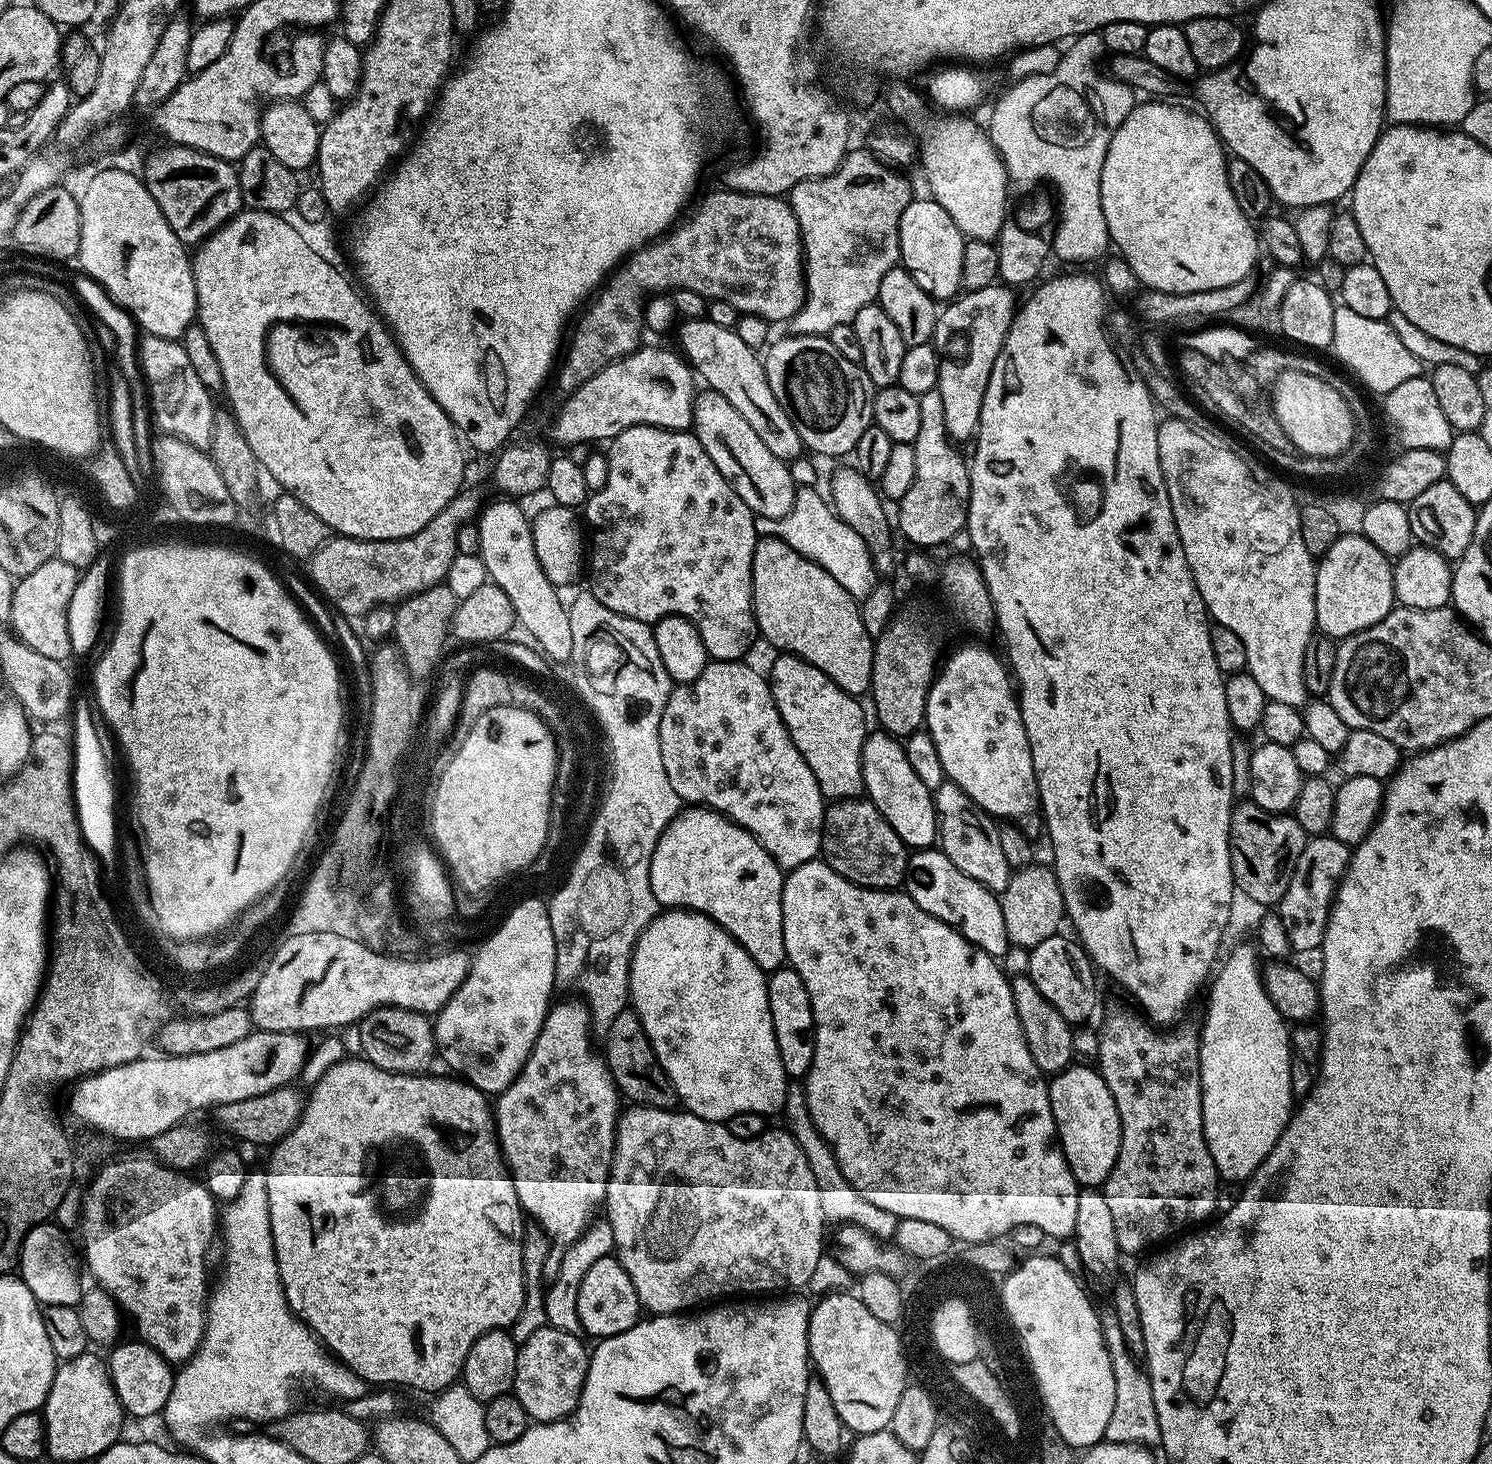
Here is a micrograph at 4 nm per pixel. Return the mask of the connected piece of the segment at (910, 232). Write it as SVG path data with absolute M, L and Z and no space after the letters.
M914 198L902 214L898 238L900 239L900 264L903 268L926 290L926 294L932 296L933 300L951 301L957 295L956 290L959 291L962 286L960 278L966 243L966 237L958 230L954 218L950 218L950 214L942 210L938 201L931 198L925 200Z

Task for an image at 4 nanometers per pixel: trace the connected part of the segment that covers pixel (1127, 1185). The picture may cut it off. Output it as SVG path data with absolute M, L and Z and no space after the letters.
M1118 1010L1113 1016L1108 1016L1104 1021L1100 1024L1100 1037L1096 1040L1096 1056L1100 1059L1100 1064L1098 1063L1098 1071L1100 1073L1100 1077L1106 1082L1106 1086L1110 1090L1110 1094L1114 1094L1114 1102L1118 1106L1118 1118L1120 1119L1120 1149L1118 1150L1118 1158L1114 1162L1114 1170L1110 1170L1110 1174L1108 1175L1108 1180L1105 1184L1102 1185L1102 1191L1104 1193L1104 1197L1106 1198L1106 1206L1110 1206L1110 1214L1114 1218L1114 1230L1116 1231L1116 1247L1119 1249L1121 1253L1124 1252L1144 1252L1147 1248L1152 1248L1155 1244L1163 1245L1165 1242L1171 1241L1173 1237L1172 1235L1175 1232L1183 1233L1185 1230L1183 1228L1188 1228L1191 1224L1200 1224L1203 1225L1205 1221L1209 1219L1208 1215L1211 1214L1212 1211L1216 1208L1216 1184L1218 1185L1218 1177L1216 1175L1216 1167L1212 1164L1212 1155L1210 1154L1210 1150L1208 1149L1208 1143L1205 1142L1204 1136L1204 1116L1202 1115L1201 1108L1201 1068L1200 1068L1200 1042L1201 1037L1199 1031L1196 1031L1192 1028L1178 1028L1176 1030L1166 1030L1164 1032L1160 1032L1156 1030L1154 1027L1150 1026L1142 1017L1134 1014L1130 1010Z

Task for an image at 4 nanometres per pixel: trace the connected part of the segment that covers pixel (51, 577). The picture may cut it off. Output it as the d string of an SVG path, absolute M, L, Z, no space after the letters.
M55 556L38 566L33 574L21 577L15 585L10 618L15 635L54 661L66 662L73 655L67 614L79 577L79 569Z

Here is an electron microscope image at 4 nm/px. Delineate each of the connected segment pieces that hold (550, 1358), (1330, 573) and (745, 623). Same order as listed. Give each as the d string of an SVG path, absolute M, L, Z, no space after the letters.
M551 1326L540 1327L519 1345L516 1353L516 1369L514 1370L514 1382L512 1392L522 1402L522 1410L526 1410L529 1421L541 1424L551 1424L554 1420L562 1420L570 1416L576 1403L580 1400L580 1391L584 1385L584 1379L588 1373L589 1349L584 1349L584 1344L579 1340L576 1332L558 1330Z
M1341 534L1316 565L1316 626L1325 636L1343 638L1374 626L1394 607L1393 565L1364 535Z
M643 424L622 430L610 441L606 448L608 458L608 485L589 495L586 505L588 520L592 523L592 538L590 534L590 562L592 558L592 588L590 594L602 602L614 614L622 614L626 618L634 618L649 626L664 616L685 616L695 624L702 642L706 646L712 660L740 660L748 652L752 644L752 635L757 635L756 615L752 613L752 555L757 542L756 516L738 498L738 494L726 482L724 475L710 462L710 454L702 446L695 434L688 430L673 430L671 428L651 428Z

